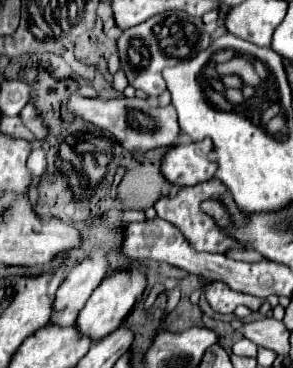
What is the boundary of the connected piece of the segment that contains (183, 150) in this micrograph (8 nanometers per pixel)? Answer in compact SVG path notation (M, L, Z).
M209 139L199 143L181 143L171 147L161 157L163 177L179 187L191 187L209 181L215 173L215 163L207 159L213 145Z

